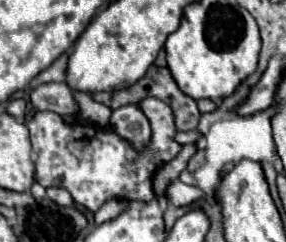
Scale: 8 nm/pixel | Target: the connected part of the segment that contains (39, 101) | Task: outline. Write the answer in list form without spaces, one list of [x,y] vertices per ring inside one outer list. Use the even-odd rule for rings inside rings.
[[[43,83],[31,91],[31,105],[35,109],[55,111],[63,117],[75,113],[73,93],[65,83]]]

